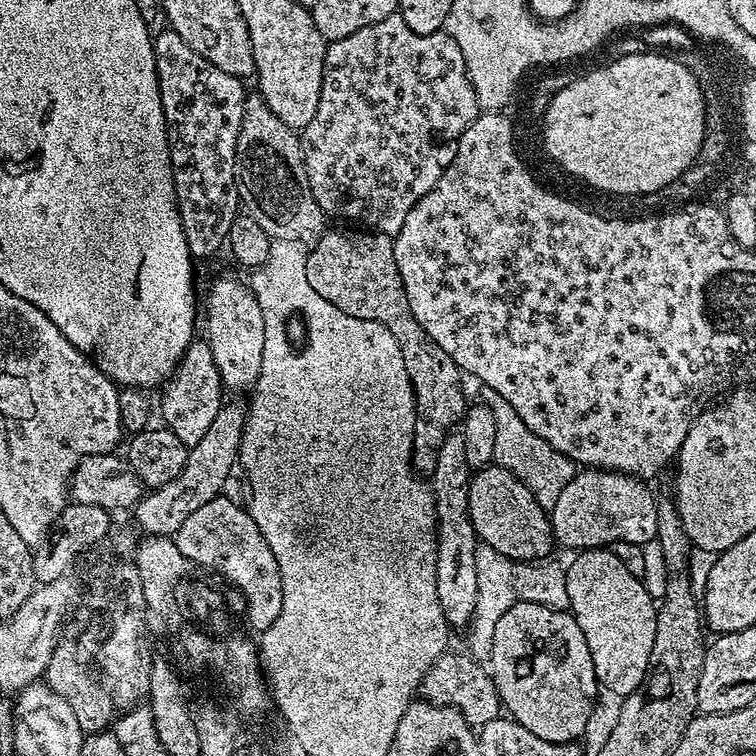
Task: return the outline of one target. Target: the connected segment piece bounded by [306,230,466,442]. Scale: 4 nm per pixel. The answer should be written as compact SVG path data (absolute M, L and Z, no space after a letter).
M352 230L356 232L332 232L325 231L324 235L319 236L315 244L307 249L308 257L306 258L306 282L310 282L310 287L318 294L322 294L322 298L326 298L326 302L330 302L334 306L338 306L338 310L342 310L342 314L350 314L354 318L362 318L363 320L373 320L382 326L386 326L386 330L390 330L390 334L394 334L394 342L398 342L398 350L402 350L402 362L406 362L406 374L412 383L412 390L416 393L416 434L421 441L433 440L439 442L453 431L463 421L466 411L466 403L464 404L464 388L460 385L462 373L460 367L454 362L454 358L450 358L450 354L446 354L446 350L442 350L442 346L438 346L438 342L434 342L434 338L430 338L430 334L426 334L426 330L422 330L422 326L418 326L418 318L414 318L414 314L410 310L410 302L406 302L406 290L402 286L402 274L398 274L398 262L394 262L394 246L392 245L393 237L384 236L380 232L371 230Z

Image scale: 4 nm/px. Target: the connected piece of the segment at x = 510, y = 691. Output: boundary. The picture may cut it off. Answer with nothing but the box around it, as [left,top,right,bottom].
[490,599,598,744]

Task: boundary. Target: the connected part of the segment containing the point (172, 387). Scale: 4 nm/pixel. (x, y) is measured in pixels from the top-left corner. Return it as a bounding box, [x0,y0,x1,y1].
[158,338,222,448]

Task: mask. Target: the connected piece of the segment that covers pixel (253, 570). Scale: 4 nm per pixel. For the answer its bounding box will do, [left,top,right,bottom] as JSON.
[174,494,282,634]

